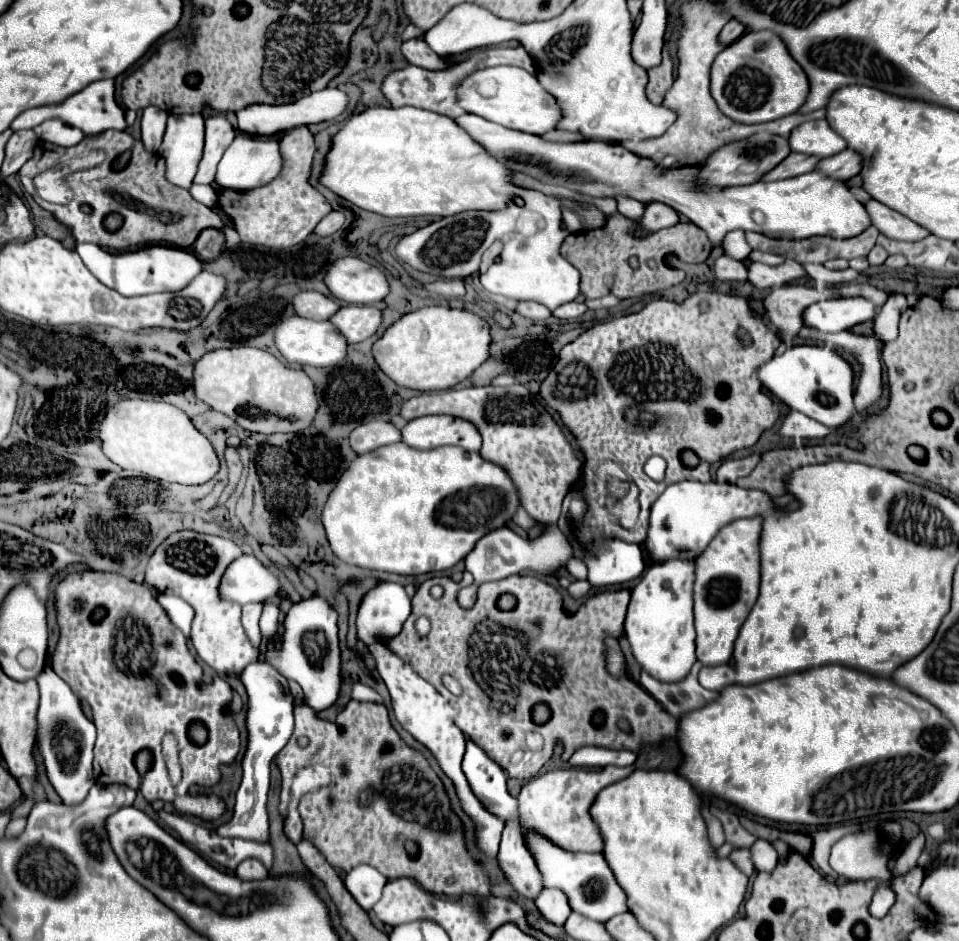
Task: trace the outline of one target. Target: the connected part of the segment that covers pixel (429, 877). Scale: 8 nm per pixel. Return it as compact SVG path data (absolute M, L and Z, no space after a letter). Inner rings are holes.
M349 700L345 710L337 714L335 722L317 718L317 712L307 704L295 706L295 730L287 746L277 754L275 760L277 768L281 770L283 790L279 800L279 814L285 818L287 802L289 802L289 788L293 776L299 768L311 764L327 764L337 778L337 794L335 794L335 812L333 820L319 822L319 836L311 830L303 832L303 840L309 840L333 868L341 868L343 872L351 872L351 868L369 864L377 868L389 880L393 878L411 878L423 890L433 894L445 896L461 896L461 894L489 894L489 878L483 868L469 856L463 844L461 822L449 810L449 798L445 796L443 784L437 774L431 770L427 760L413 748L409 748L399 734L393 730L387 708L377 702L357 702ZM301 736L309 738L309 746L301 748L297 740ZM405 840L411 840L417 846L417 854L409 854L405 848Z

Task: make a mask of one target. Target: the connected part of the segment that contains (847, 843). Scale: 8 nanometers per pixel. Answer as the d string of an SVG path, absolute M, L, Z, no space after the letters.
M877 828L859 830L859 832L853 832L853 834L843 836L843 838L831 848L831 856L829 856L829 864L831 864L831 868L833 868L839 876L843 876L843 878L847 878L847 880L851 880L851 882L859 882L859 880L877 880L877 882L879 882L879 886L877 886L877 890L875 890L875 894L873 894L871 908L869 908L871 916L875 916L875 918L885 916L885 914L889 912L889 908L895 904L895 900L897 900L897 894L895 894L895 890L891 888L893 874L891 874L891 870L889 870L889 860L891 860L893 856L891 856L889 852L881 852L881 840L889 842L889 838L887 838L883 832L879 832Z

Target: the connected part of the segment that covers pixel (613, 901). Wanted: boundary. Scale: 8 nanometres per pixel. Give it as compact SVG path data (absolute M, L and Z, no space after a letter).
M529 830L523 833L525 846L535 858L537 870L541 872L543 878L543 888L557 888L561 890L573 912L595 920L595 922L605 922L611 916L617 916L625 912L625 892L621 892L619 884L615 882L615 876L611 868L605 864L603 854L585 854L585 852L567 852L553 844L549 838L541 836L539 832Z

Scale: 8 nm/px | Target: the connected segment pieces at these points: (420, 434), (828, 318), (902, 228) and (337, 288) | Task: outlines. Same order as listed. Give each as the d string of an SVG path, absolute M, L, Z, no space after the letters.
M423 416L405 424L401 430L401 442L417 450L429 450L439 446L461 446L469 452L481 450L481 436L467 420L453 416Z
M841 298L811 304L803 312L803 326L819 332L843 332L873 318L873 302L865 298Z
M869 200L865 204L865 210L871 218L871 226L875 226L883 236L891 240L901 242L915 242L929 236L929 232L917 224L913 224L909 218L893 212L891 208L879 204L877 200Z
M359 258L335 260L323 278L329 292L347 304L377 304L389 294L385 274Z

